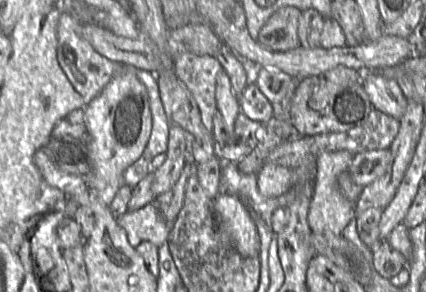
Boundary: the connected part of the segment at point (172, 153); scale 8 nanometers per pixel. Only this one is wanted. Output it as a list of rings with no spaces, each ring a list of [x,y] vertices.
[[[171,125],[164,163],[153,174],[151,190],[155,197],[165,193],[180,177],[188,160],[192,135],[178,125]]]

